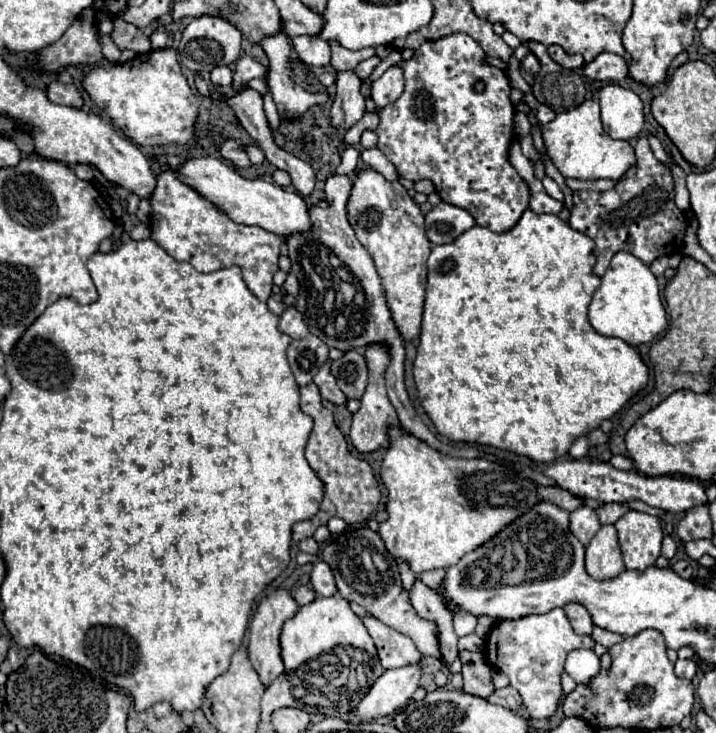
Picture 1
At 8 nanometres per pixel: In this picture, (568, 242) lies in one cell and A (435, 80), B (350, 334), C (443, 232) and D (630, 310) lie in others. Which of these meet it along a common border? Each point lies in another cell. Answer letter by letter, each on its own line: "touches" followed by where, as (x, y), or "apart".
A: touches (502, 231)
B: touches (459, 443)
C: touches (455, 237)
D: touches (598, 331)

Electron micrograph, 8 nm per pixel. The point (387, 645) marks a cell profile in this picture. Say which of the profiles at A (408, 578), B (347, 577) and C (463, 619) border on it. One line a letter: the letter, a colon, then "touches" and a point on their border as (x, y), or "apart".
A: apart
B: touches (397, 631)
C: apart

